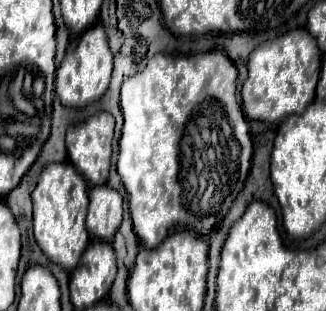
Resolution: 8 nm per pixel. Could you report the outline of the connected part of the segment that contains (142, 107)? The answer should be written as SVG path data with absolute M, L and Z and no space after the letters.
M220 50L174 58L156 54L148 66L122 84L122 138L118 174L130 196L130 214L140 244L148 250L162 244L168 232L186 228L202 238L220 226L234 198L244 188L252 162L250 126L236 102L236 68Z

